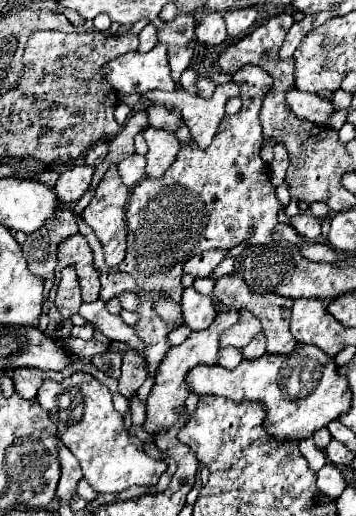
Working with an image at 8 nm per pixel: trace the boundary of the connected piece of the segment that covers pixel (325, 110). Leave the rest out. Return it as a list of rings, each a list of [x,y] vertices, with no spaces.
[[[289,90],[287,92],[289,108],[299,116],[313,124],[325,124],[331,114],[335,112],[333,104],[327,98],[321,98],[319,94],[301,92],[301,90]]]

